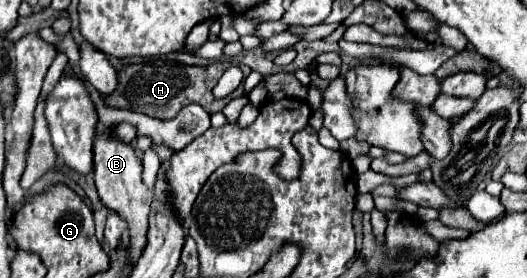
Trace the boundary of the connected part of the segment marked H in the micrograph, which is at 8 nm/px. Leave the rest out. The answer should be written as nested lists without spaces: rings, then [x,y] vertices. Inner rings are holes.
[[[150,59],[138,65],[128,65],[122,71],[118,71],[120,85],[112,95],[104,97],[104,103],[110,107],[130,109],[158,119],[174,119],[184,105],[198,103],[204,111],[212,115],[216,111],[222,111],[224,105],[230,101],[230,97],[226,99],[212,97],[212,89],[228,65],[230,63],[212,63],[206,67],[190,67],[168,59]]]

